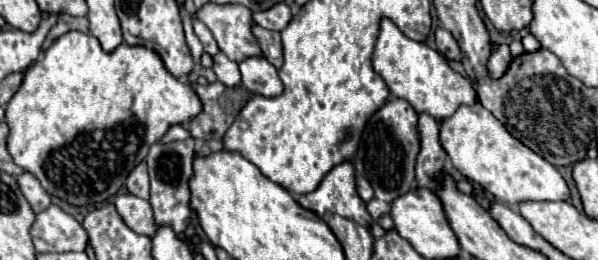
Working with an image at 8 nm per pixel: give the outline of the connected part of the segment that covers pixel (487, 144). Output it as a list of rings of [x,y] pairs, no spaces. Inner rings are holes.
[[[480,100],[472,106],[460,106],[450,118],[440,122],[440,144],[460,174],[492,192],[496,200],[504,204],[520,204],[524,200],[568,200],[570,196],[556,166],[516,140]]]

